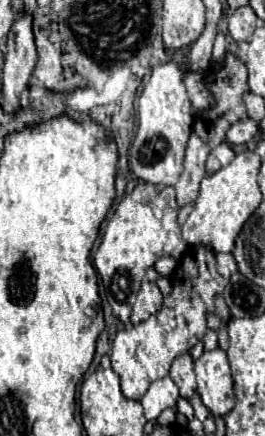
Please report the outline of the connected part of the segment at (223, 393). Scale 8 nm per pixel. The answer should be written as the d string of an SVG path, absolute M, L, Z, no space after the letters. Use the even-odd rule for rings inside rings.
M220 349L204 351L194 369L202 403L214 417L226 417L234 409L234 383L226 353Z

